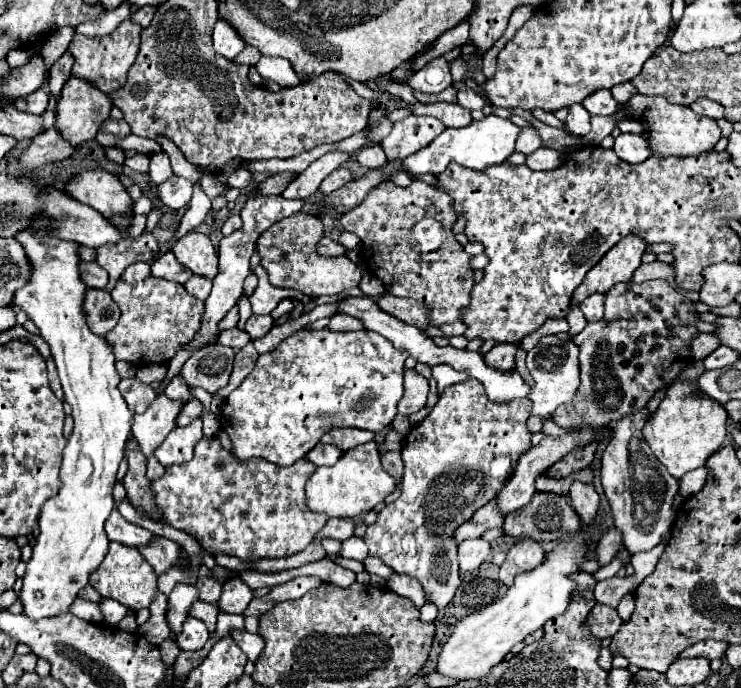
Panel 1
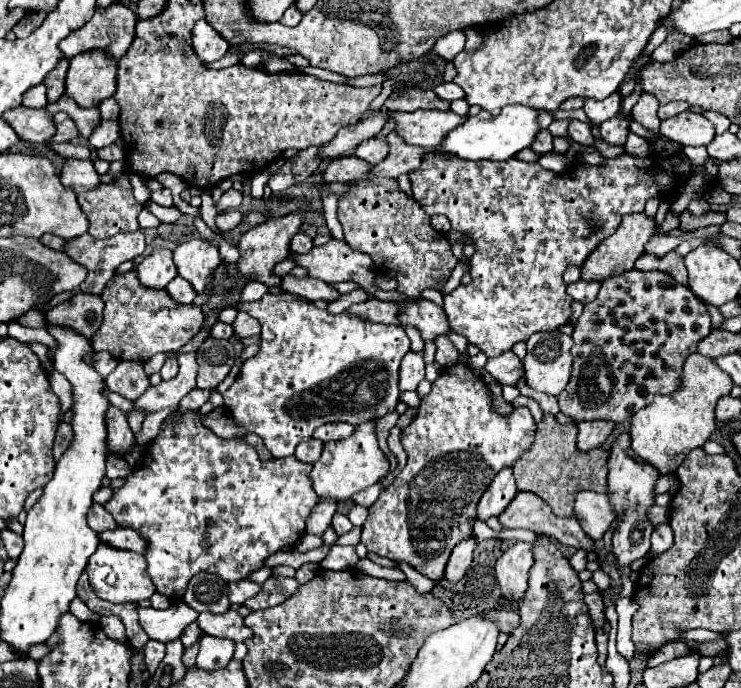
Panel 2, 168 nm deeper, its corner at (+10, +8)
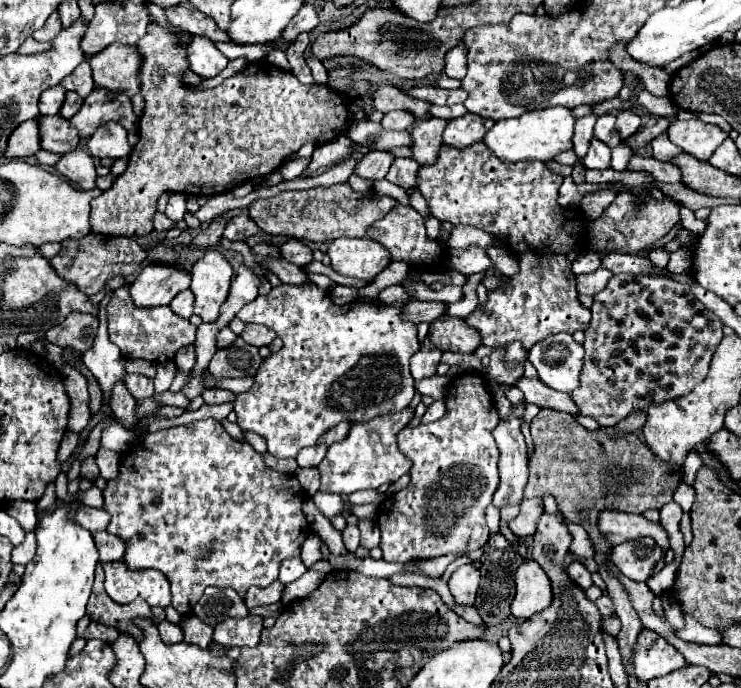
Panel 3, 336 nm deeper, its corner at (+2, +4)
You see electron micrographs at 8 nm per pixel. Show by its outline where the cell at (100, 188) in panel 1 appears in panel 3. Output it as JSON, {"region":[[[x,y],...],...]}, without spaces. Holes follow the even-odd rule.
{"region":[[[76,148],[70,154],[60,156],[60,160],[54,166],[62,176],[66,176],[70,182],[74,182],[82,190],[96,188],[96,168],[94,160],[88,152]]]}

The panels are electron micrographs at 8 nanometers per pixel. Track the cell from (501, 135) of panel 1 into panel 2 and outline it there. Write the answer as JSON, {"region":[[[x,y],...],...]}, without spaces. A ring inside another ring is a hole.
{"region":[[[522,104],[506,106],[498,116],[492,116],[486,110],[480,110],[476,116],[466,116],[466,120],[450,130],[446,138],[432,148],[432,152],[454,154],[464,160],[508,160],[522,148],[530,148],[534,136],[538,134],[538,112],[534,108],[526,108]]]}

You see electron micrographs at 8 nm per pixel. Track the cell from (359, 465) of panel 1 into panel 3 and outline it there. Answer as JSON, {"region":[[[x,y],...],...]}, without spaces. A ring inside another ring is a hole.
{"region":[[[404,408],[400,412],[376,416],[374,420],[362,424],[350,424],[348,436],[328,446],[326,458],[318,464],[318,470],[322,474],[320,490],[334,494],[352,494],[356,490],[368,490],[368,488],[376,490],[378,486],[396,482],[400,476],[410,472],[412,462],[408,456],[404,456],[398,450],[396,436],[402,428],[408,426],[412,418],[414,418],[414,410]]]}

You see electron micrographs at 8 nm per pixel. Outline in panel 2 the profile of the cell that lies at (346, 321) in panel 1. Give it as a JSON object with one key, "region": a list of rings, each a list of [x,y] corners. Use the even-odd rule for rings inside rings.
{"region":[[[368,298],[366,302],[356,304],[356,306],[348,308],[346,312],[348,314],[356,314],[362,320],[368,320],[368,322],[398,324],[398,318],[396,318],[398,306],[394,302],[384,302],[384,300],[378,300],[378,298]]]}

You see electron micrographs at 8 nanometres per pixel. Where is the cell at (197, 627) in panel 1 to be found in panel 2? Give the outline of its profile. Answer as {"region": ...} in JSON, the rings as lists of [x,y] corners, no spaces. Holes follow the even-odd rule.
{"region":[[[192,622],[192,624],[188,624],[186,628],[184,628],[184,632],[182,632],[182,636],[180,636],[180,640],[182,640],[182,644],[184,644],[184,648],[190,648],[196,640],[198,640],[198,636],[202,634],[202,630],[200,630],[200,626],[196,624],[196,622]]]}

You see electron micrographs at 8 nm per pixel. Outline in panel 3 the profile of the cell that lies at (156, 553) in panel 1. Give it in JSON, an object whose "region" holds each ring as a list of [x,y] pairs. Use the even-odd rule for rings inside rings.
{"region":[[[94,532],[92,538],[94,538],[94,544],[100,552],[100,562],[122,560],[124,544],[120,540],[114,540],[114,536],[110,536],[108,532]]]}

